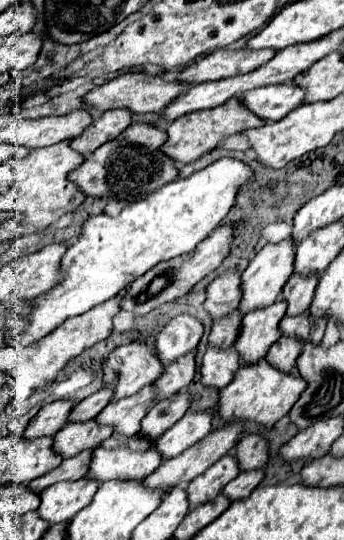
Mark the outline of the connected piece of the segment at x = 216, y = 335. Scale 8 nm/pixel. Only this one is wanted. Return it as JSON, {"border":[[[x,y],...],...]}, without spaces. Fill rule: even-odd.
{"border":[[[238,310],[234,312],[234,316],[216,320],[216,324],[212,326],[212,332],[208,336],[208,346],[210,348],[230,348],[240,332],[240,322],[242,322],[242,316]]]}

